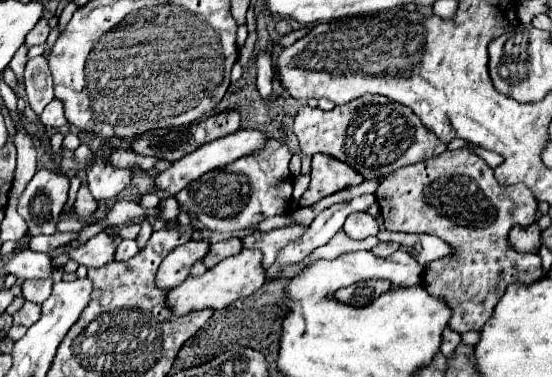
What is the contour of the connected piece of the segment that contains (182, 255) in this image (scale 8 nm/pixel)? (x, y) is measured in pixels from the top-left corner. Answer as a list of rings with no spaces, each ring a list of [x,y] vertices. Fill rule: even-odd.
[[[188,241],[168,253],[168,257],[158,267],[156,287],[168,291],[180,285],[190,275],[190,267],[194,265],[194,261],[202,259],[208,253],[208,247],[208,241]]]

